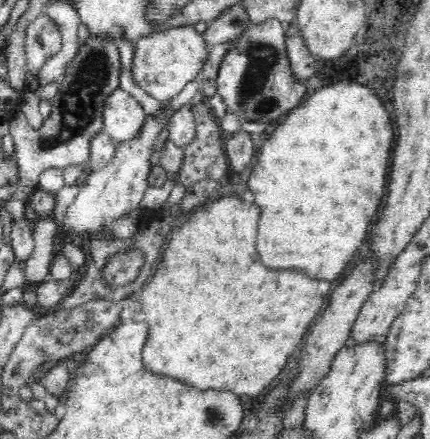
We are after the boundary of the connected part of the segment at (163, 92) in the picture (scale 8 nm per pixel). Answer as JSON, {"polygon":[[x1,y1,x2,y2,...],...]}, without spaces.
{"polygon":[[193,25,177,26,168,30,154,31,140,35,133,41,134,58,132,74,134,81,146,95,162,102,172,100,188,84,200,77,200,70,208,54,204,37]]}

